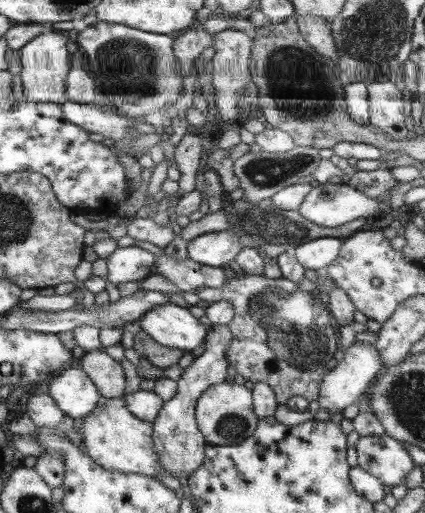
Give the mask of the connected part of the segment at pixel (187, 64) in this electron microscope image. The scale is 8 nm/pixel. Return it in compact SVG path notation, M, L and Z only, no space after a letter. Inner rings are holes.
M194 20L182 34L173 36L173 52L178 59L178 72L182 76L194 75L194 59L213 44L211 34L204 32L202 24Z

